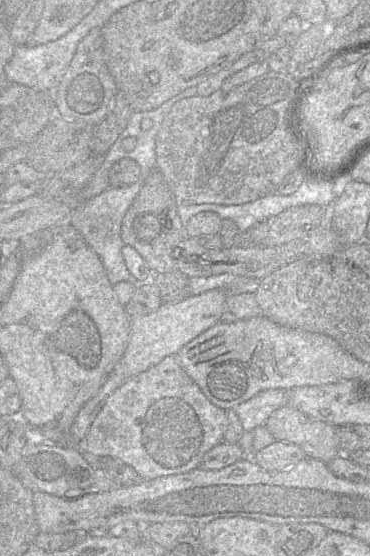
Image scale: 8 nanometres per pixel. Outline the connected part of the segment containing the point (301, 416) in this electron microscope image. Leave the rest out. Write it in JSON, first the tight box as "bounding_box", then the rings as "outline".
{"bounding_box":[263,405,341,462],"outline":[[[285,405],[263,424],[277,441],[298,445],[306,457],[330,462],[341,454],[336,427],[309,417],[291,405]]]}

